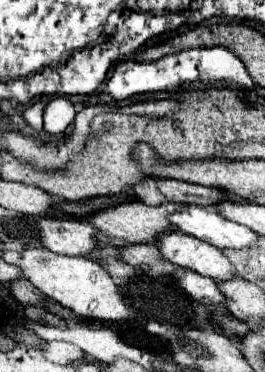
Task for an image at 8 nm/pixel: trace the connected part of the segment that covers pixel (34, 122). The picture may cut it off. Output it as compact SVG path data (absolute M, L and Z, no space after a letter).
M39 101L38 104L26 108L26 112L24 112L24 120L26 120L28 126L32 126L36 132L42 132L42 110L44 110L47 104L47 101Z

